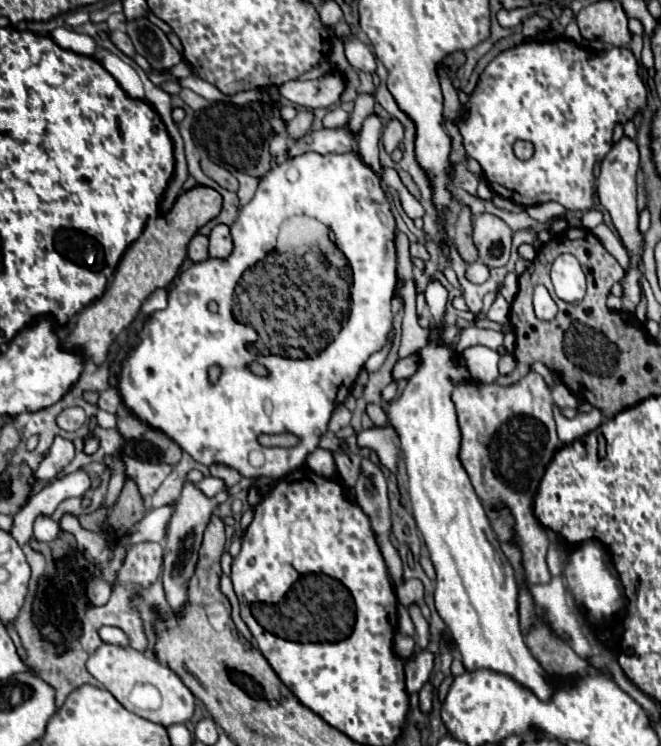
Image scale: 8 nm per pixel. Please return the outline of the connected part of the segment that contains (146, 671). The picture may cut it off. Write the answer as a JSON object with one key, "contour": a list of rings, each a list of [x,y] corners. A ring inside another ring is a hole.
{"contour":[[[102,643],[88,659],[86,669],[128,709],[134,711],[136,715],[160,723],[164,727],[176,725],[176,723],[186,723],[192,719],[194,715],[194,703],[196,697],[192,695],[192,691],[182,683],[182,679],[168,667],[162,665],[150,657],[146,657],[144,653],[132,649],[132,647],[120,647],[120,645],[110,645],[110,643]],[[148,691],[152,691],[154,695],[160,693],[160,701],[156,703],[154,699],[148,699]]]}

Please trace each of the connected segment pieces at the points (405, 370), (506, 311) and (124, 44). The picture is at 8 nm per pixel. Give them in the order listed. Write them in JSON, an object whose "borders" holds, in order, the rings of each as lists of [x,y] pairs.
{"borders":[[[[410,355],[406,359],[398,359],[398,363],[394,365],[392,369],[392,379],[400,381],[400,379],[408,379],[416,369],[418,369],[418,357],[416,355]]],[[[496,291],[496,299],[494,299],[492,307],[488,309],[488,319],[490,319],[490,321],[498,321],[498,323],[506,323],[508,315],[510,315],[510,305],[508,305],[508,301],[502,297],[502,293]]],[[[112,31],[110,33],[110,41],[128,57],[134,57],[134,47],[132,47],[132,41],[128,39],[128,35],[124,31]]]]}

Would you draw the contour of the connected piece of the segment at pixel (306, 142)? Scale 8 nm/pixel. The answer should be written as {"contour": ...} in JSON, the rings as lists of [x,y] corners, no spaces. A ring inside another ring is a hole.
{"contour":[[[342,125],[336,129],[310,131],[306,137],[302,137],[290,145],[290,157],[304,155],[308,151],[316,151],[316,153],[358,153],[356,131],[352,131],[348,125]]]}

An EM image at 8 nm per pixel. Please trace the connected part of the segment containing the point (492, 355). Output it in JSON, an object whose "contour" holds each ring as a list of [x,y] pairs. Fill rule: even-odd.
{"contour":[[[468,347],[464,349],[464,357],[466,357],[466,365],[470,369],[472,379],[480,381],[480,383],[494,383],[498,377],[498,351],[492,351],[488,347]]]}

